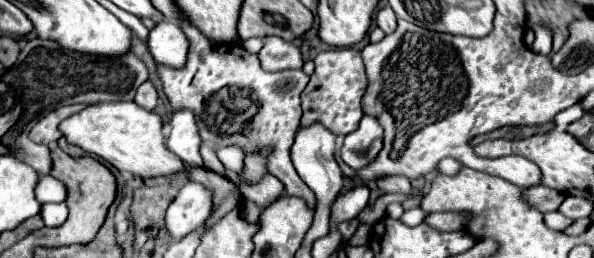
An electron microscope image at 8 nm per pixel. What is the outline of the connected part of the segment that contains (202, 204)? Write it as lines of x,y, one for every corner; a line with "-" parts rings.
188,182
166,210
166,228
172,240
180,240
204,224
212,210
210,192
202,184

